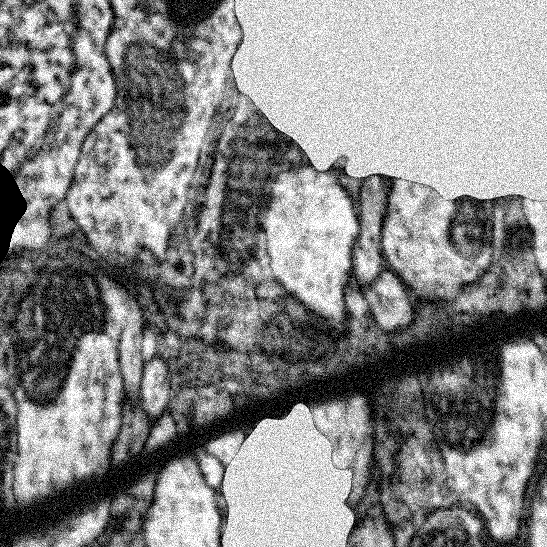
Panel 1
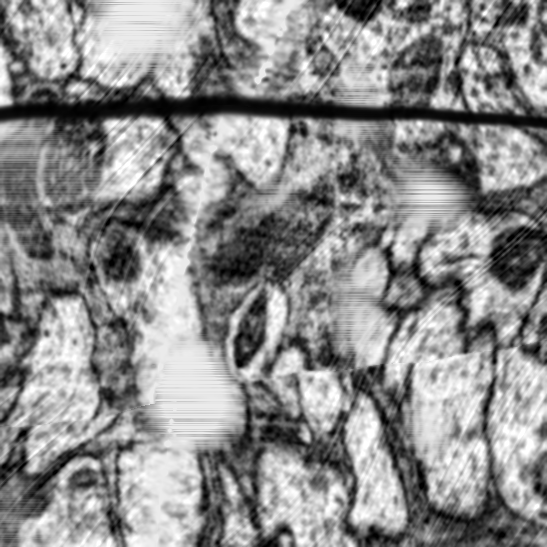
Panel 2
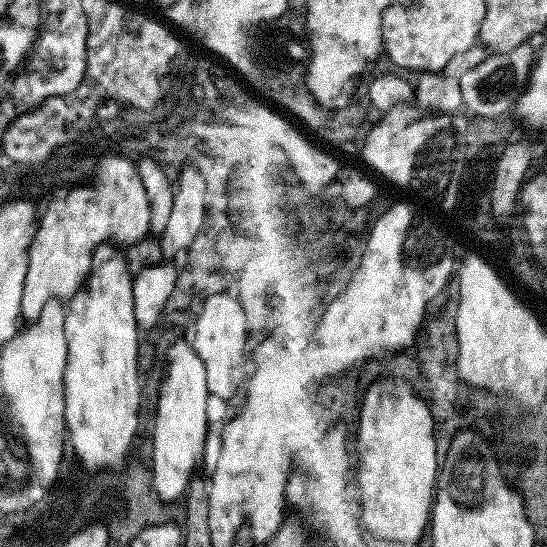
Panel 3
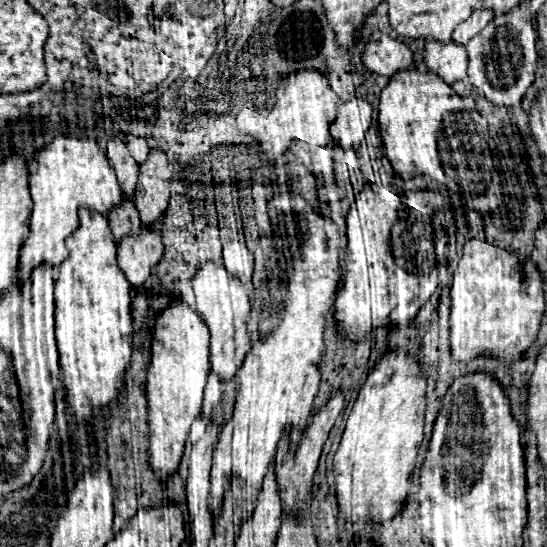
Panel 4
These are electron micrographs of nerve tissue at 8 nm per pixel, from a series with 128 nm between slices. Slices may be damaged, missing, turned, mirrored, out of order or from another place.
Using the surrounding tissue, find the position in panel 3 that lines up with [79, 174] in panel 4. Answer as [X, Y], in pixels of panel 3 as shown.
[109, 170]

